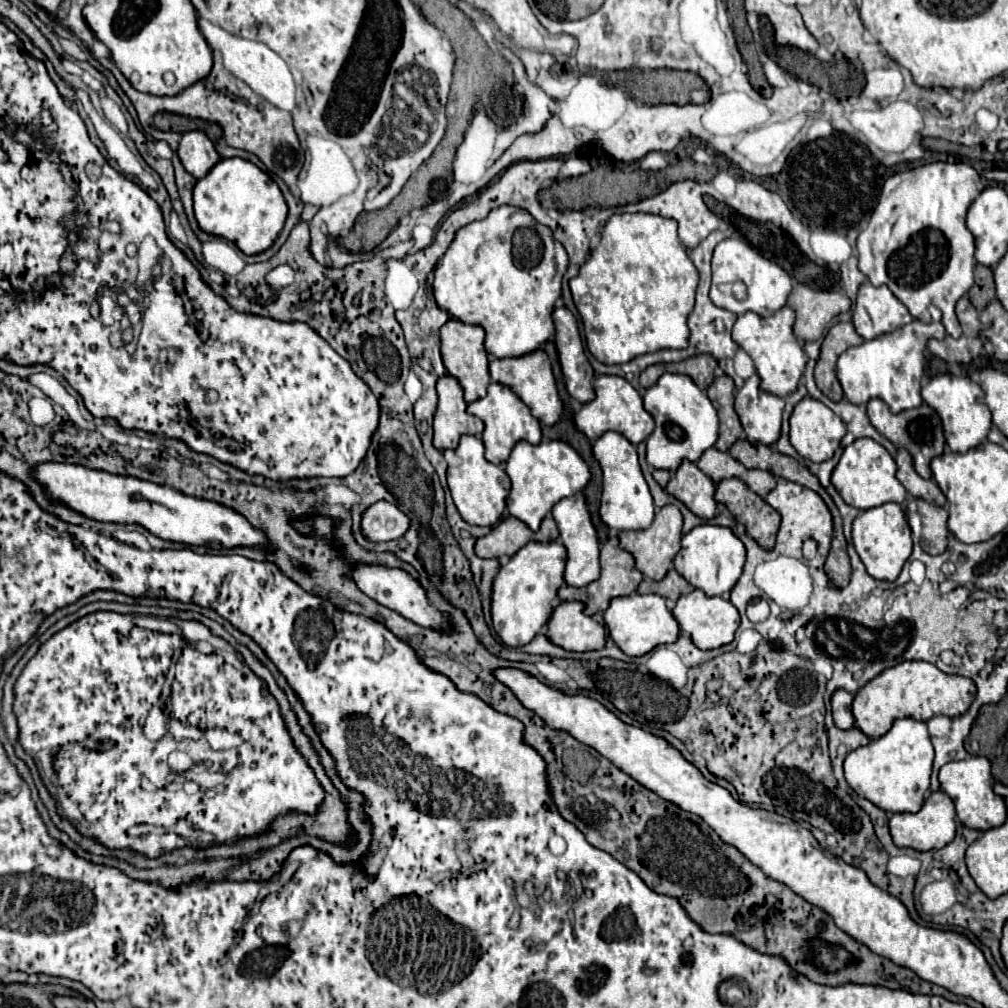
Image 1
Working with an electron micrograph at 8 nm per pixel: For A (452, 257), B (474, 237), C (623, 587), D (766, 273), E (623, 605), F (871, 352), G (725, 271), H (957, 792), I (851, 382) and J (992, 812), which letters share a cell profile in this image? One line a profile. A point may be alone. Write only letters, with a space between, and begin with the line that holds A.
A B
C
D G
E
F I
H J

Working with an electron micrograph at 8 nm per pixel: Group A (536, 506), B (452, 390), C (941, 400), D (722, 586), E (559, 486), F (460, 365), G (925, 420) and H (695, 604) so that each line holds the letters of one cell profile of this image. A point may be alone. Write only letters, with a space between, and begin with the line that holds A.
A E
B
C
D
F
G
H

